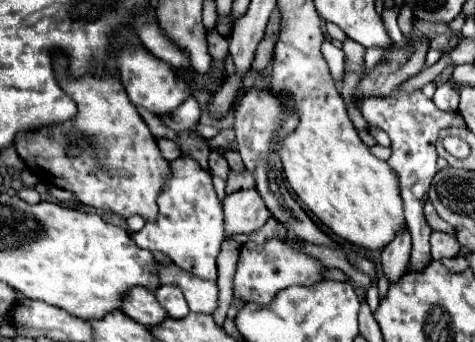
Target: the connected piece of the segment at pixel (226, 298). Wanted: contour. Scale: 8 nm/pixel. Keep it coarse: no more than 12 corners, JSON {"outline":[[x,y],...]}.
{"outline":[[224,240],[216,258],[220,308],[214,320],[224,324],[232,302],[232,276],[236,274],[240,246]]}

